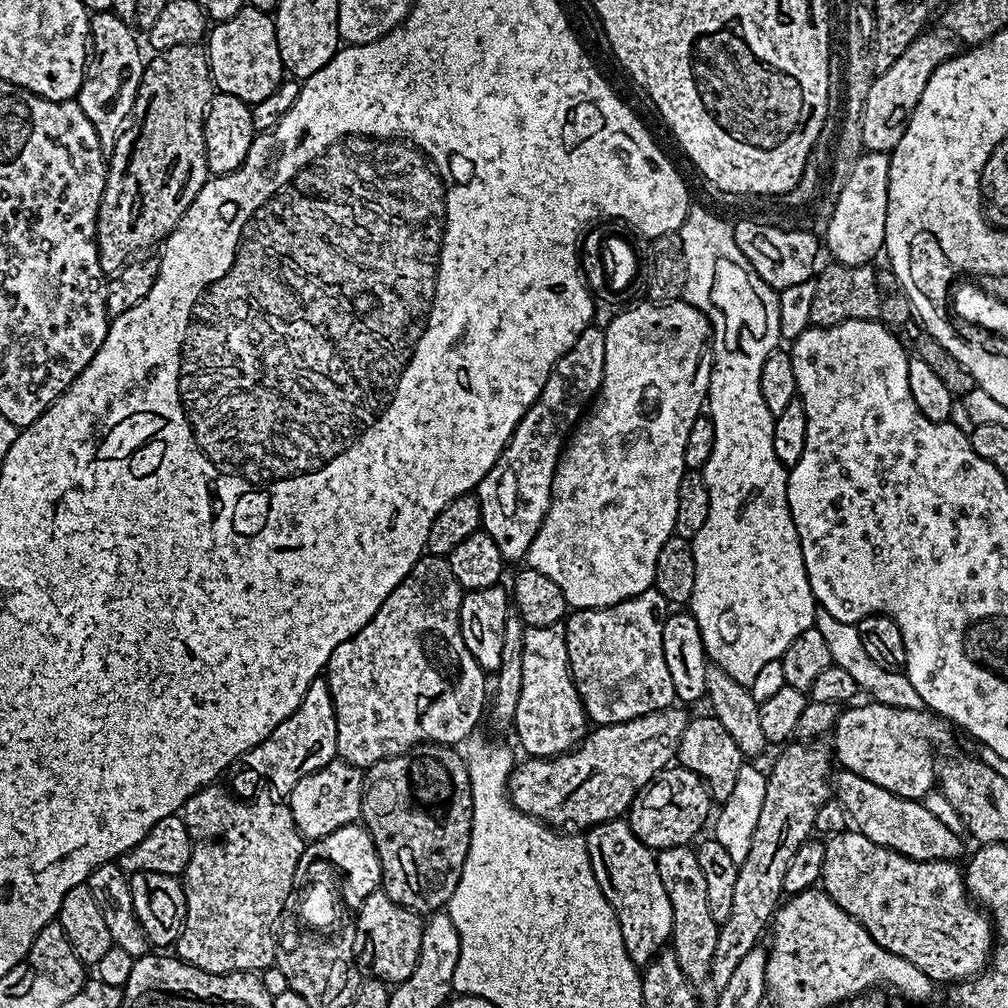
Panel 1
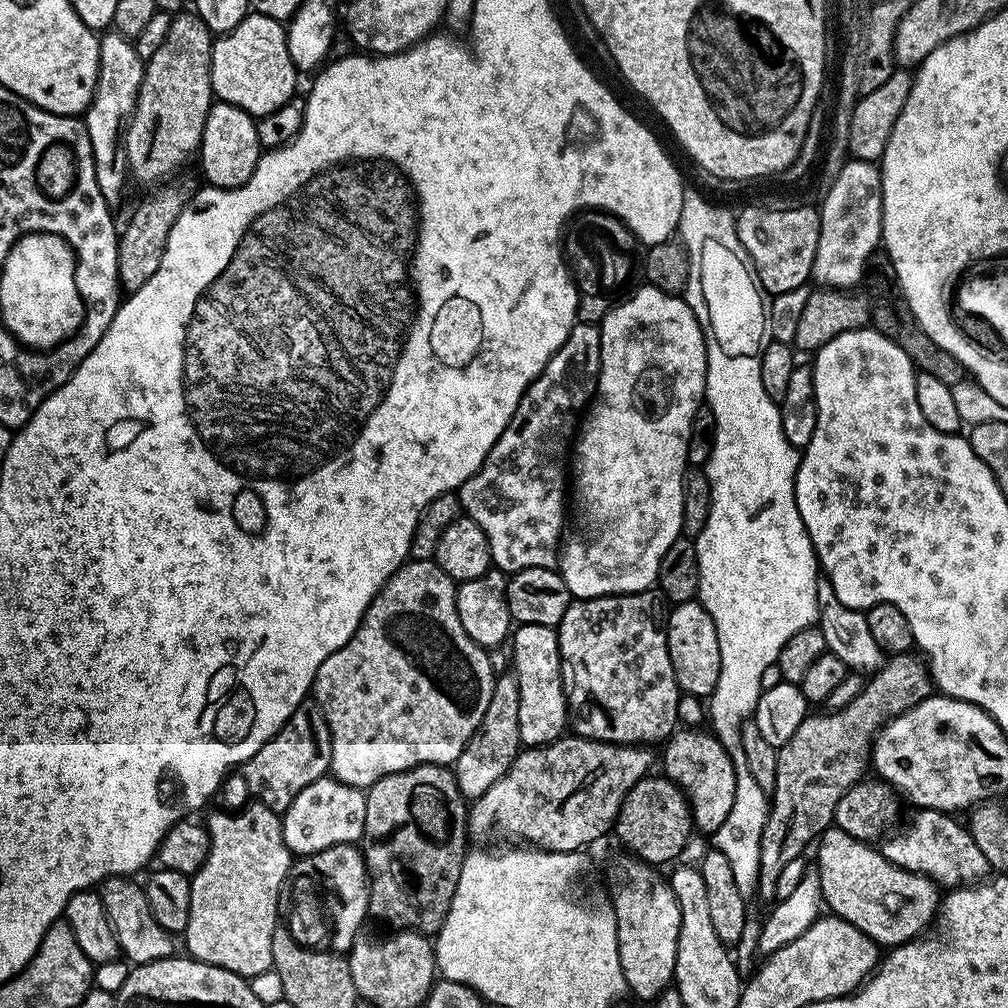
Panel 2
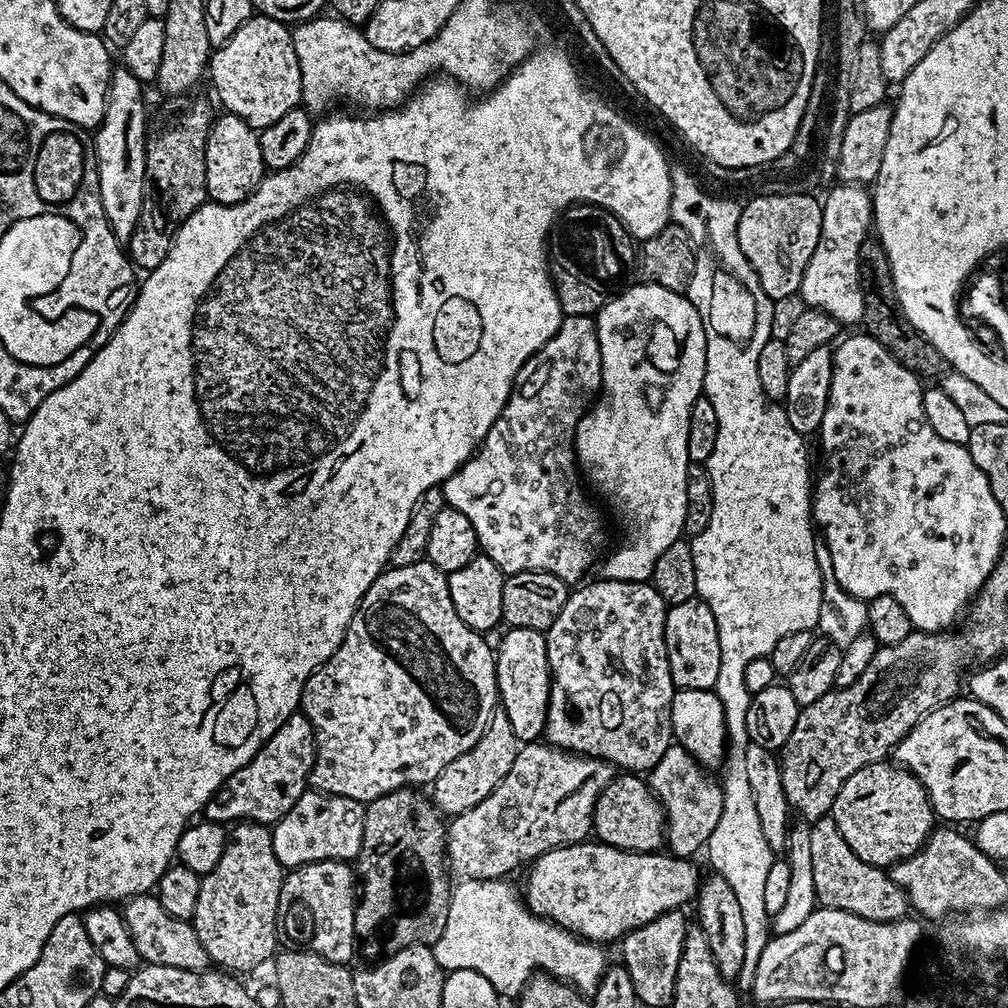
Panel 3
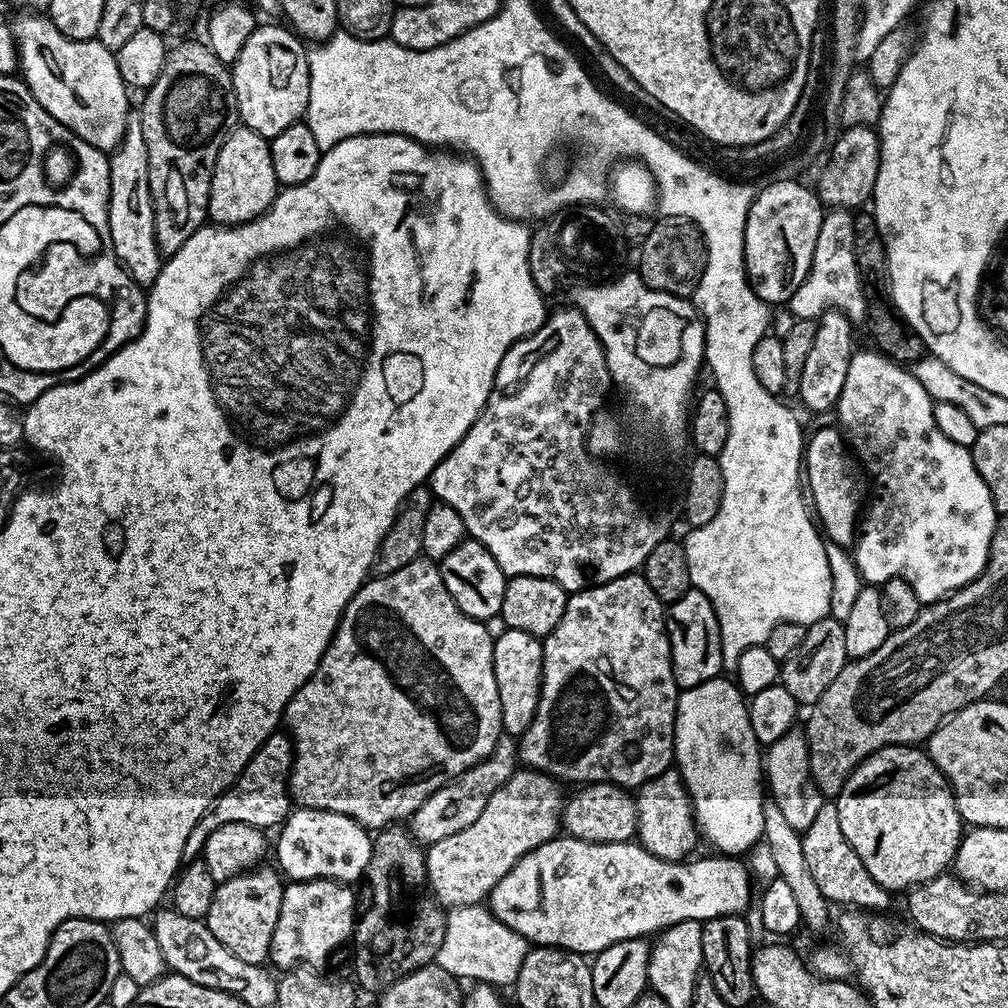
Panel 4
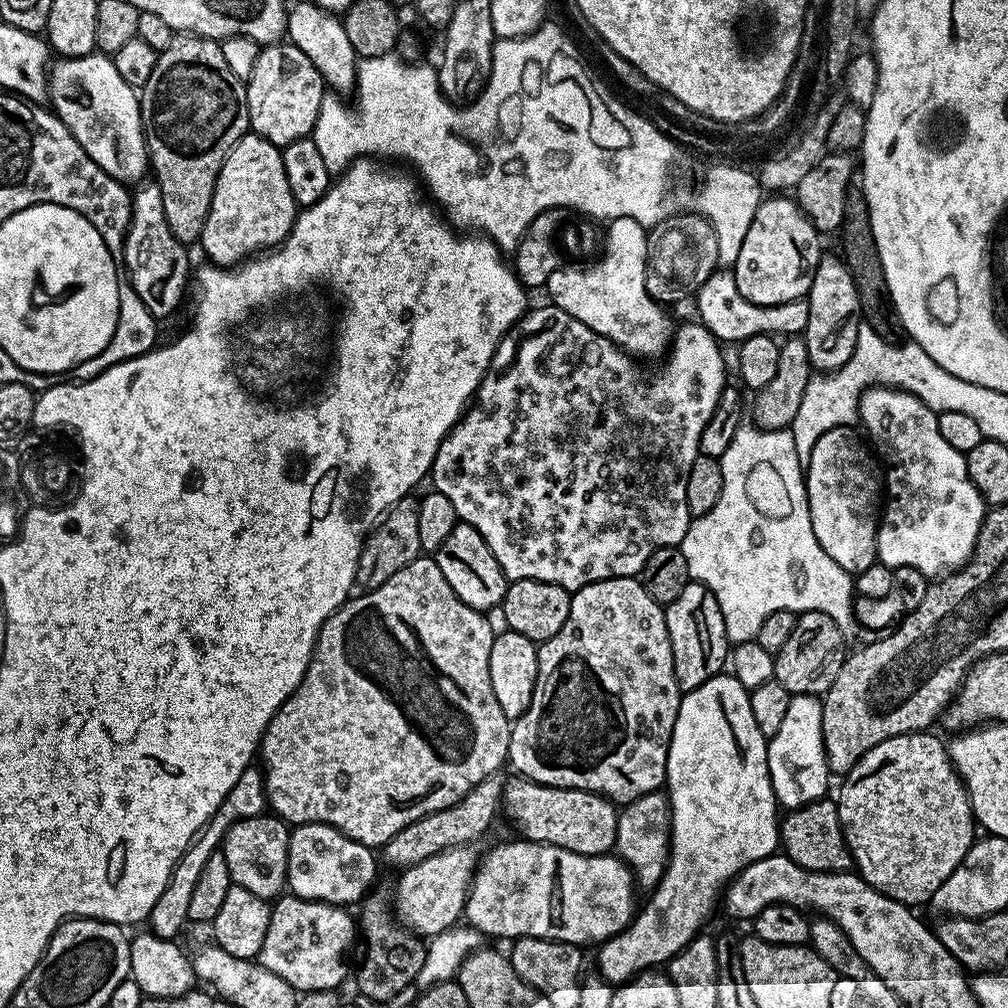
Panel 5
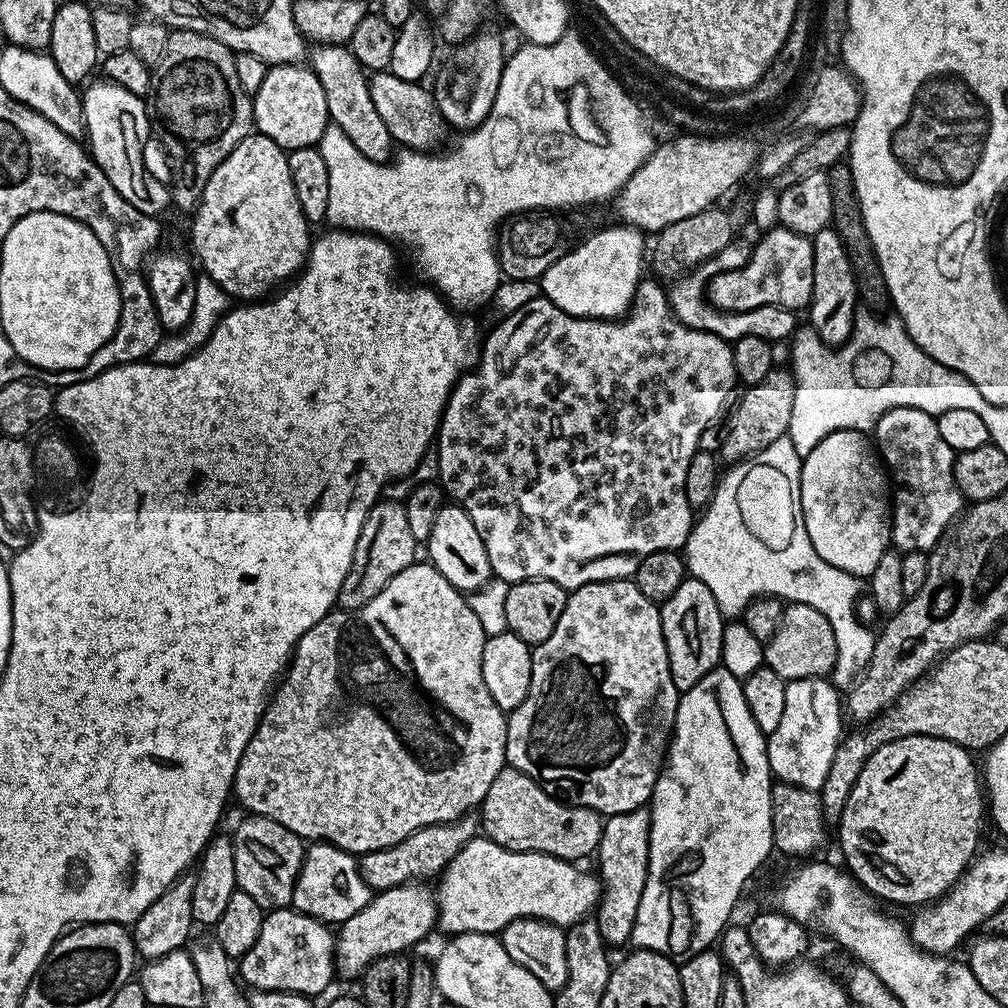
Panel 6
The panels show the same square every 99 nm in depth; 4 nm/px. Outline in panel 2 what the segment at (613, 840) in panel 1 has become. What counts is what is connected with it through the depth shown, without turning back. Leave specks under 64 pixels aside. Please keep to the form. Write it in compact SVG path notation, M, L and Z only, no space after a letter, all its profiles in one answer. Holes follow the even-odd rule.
M631 854L616 856L608 868L612 879L612 912L616 915L616 933L618 934L618 958L622 962L622 974L628 984L628 992L638 999L651 1002L660 996L674 980L676 959L678 958L678 930L682 926L682 910L674 898L669 881L659 876L653 865L645 864Z

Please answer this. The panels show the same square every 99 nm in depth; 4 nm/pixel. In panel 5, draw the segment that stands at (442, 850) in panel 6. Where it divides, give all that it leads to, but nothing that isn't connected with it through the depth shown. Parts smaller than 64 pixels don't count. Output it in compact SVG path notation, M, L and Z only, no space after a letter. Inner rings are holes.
M503 771L490 774L470 794L463 796L454 806L450 806L441 812L435 812L429 816L423 816L418 822L398 830L394 838L390 838L382 846L384 860L395 870L403 870L414 866L418 862L426 862L434 854L438 854L447 848L453 848L459 844L472 844L492 824L496 812L501 811L504 795L506 776Z

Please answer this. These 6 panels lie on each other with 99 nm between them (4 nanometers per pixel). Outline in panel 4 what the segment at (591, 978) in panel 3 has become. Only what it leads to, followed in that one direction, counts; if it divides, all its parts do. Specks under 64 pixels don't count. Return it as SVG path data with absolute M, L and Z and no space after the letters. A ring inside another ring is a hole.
M480 904L451 909L447 918L446 934L435 958L435 963L440 964L442 970L464 982L515 981L520 964L530 947L528 941L510 930L510 926L498 922L496 915Z

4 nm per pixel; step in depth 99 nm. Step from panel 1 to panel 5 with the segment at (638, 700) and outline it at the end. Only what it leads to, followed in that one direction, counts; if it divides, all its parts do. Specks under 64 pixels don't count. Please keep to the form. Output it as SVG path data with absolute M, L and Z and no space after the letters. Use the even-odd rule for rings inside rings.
M615 576L609 580L599 580L593 584L587 584L572 592L572 601L570 602L570 614L566 614L566 622L562 625L562 630L558 630L558 634L554 634L554 638L543 641L539 645L536 653L538 658L538 674L536 675L536 685L534 686L534 698L530 698L530 706L526 706L526 710L511 725L508 733L508 759L509 765L513 764L517 768L519 775L526 780L532 780L536 784L545 784L551 788L573 788L574 790L586 790L593 792L599 796L605 796L607 800L615 802L617 805L623 806L628 804L634 798L642 798L642 794L650 794L651 792L661 791L665 787L666 777L668 774L668 751L670 750L670 738L674 730L674 722L678 718L678 706L680 705L680 697L682 690L676 681L674 674L674 654L670 646L670 634L666 630L666 618L664 617L664 608L658 602L654 602L654 598L650 598L650 594L646 594L646 590L640 585L636 576Z

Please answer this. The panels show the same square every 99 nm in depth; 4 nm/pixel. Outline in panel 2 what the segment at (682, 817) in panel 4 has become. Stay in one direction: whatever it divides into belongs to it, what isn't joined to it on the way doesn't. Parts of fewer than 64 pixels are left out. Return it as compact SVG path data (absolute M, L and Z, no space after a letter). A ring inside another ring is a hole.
M684 726L663 741L664 768L662 768L662 772L663 775L674 781L684 791L688 805L692 807L693 825L699 831L701 828L702 831L708 832L708 834L715 834L718 826L722 826L722 822L726 822L730 809L734 807L734 782L736 781L736 775L734 774L734 762L724 748L724 741L712 735L711 731L704 730L704 732L699 732L700 730L696 726Z

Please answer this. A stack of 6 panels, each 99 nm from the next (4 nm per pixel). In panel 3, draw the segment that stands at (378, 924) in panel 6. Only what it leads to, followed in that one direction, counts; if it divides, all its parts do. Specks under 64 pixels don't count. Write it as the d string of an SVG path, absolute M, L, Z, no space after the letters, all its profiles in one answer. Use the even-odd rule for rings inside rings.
M528 742L521 747L520 753L514 758L514 766L510 766L510 774L506 774L503 782L495 788L486 798L482 798L482 802L478 802L478 806L474 806L470 810L466 810L462 814L451 817L450 823L447 825L448 830L448 851L446 853L446 863L453 873L457 872L457 877L466 880L499 880L507 877L507 872L512 872L515 868L523 869L525 866L531 865L533 860L538 859L542 854L546 854L550 850L560 848L564 844L583 844L593 835L594 825L592 823L592 815L596 813L596 803L598 798L606 786L611 783L614 777L613 765L606 763L604 760L596 760L593 756L581 756L574 752L566 752L562 748L553 748L544 742Z

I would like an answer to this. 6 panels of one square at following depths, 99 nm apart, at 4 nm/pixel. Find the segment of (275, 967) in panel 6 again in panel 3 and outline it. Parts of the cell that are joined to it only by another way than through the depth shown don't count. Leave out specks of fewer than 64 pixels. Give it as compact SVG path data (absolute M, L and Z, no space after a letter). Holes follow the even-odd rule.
M342 860L310 862L301 868L291 869L284 877L280 888L280 911L282 920L288 924L300 923L308 931L307 947L322 958L335 964L348 964L351 956L358 952L356 938L356 906L358 903L358 876L351 863Z

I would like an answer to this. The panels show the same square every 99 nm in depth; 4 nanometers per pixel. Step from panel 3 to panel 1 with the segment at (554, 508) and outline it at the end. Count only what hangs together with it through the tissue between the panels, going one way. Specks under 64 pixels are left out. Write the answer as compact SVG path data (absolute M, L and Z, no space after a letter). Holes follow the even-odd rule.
M595 326L582 330L574 346L570 346L570 350L566 350L566 354L562 354L560 361L552 367L546 386L518 422L498 462L494 462L486 478L482 478L475 488L474 494L480 499L483 531L498 542L498 550L502 550L505 561L523 561L527 557L552 501L556 464L562 458L566 437L599 393L604 382L605 362L603 331Z

